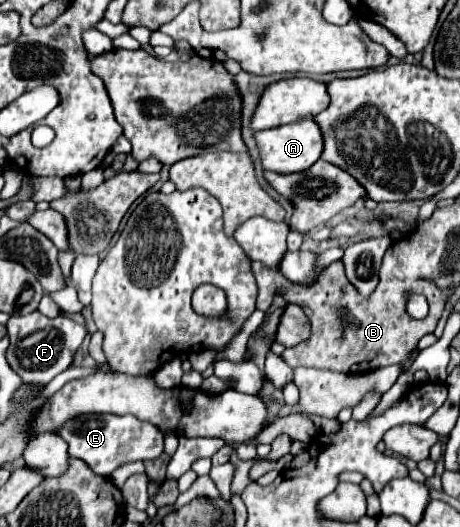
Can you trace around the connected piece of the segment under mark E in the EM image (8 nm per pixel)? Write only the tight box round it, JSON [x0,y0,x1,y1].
[57,414,163,476]

